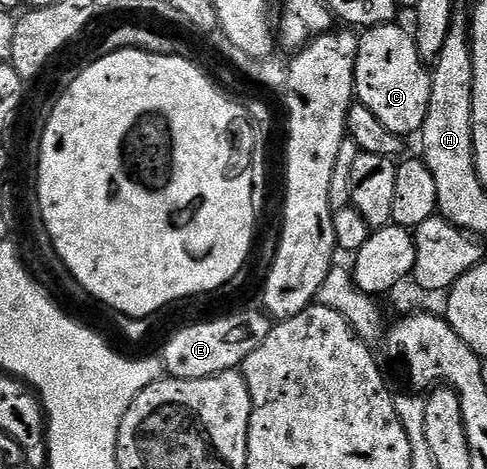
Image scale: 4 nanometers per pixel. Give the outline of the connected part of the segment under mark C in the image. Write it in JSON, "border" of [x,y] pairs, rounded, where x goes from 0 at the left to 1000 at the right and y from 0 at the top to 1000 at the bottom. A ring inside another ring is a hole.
{"border":[[[764,53],[737,81],[733,143],[729,145],[729,205],[735,222],[758,228],[789,271],[799,271],[828,294],[858,286],[881,237],[885,158],[879,141],[860,124],[852,81],[819,55]]]}

